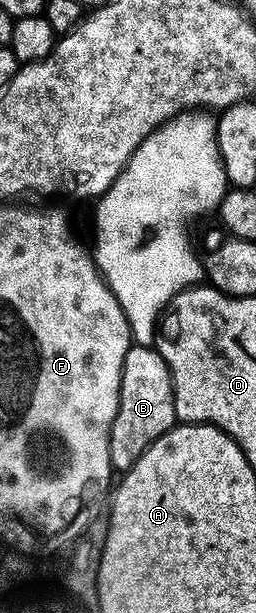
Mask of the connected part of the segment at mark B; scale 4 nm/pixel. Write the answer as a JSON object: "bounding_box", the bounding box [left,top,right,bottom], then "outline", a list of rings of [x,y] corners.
{"bounding_box":[109,345,176,473],"outline":[[[132,345],[129,353],[125,353],[125,365],[121,369],[121,393],[117,405],[117,417],[113,417],[113,425],[109,433],[109,457],[111,466],[122,473],[131,468],[153,445],[157,437],[176,426],[175,393],[171,370],[154,346],[141,347]]]}

